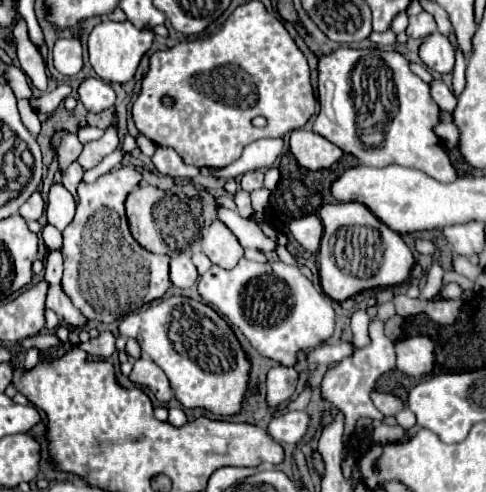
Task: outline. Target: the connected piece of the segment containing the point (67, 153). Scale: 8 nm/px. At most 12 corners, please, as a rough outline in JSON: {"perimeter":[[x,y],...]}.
{"perimeter":[[54,131],[52,153],[60,171],[78,159],[82,143],[72,131]]}

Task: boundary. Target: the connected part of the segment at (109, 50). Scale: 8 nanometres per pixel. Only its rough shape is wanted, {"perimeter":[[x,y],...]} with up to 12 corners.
{"perimeter":[[104,19],[88,35],[90,65],[108,83],[134,77],[154,33]]}

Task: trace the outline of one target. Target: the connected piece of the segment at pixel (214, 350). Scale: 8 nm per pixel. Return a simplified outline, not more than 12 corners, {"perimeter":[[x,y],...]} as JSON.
{"perimeter":[[162,297],[120,333],[184,407],[240,411],[250,365],[212,307]]}

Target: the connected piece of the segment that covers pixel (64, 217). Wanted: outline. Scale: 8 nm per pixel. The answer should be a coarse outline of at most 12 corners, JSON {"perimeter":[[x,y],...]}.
{"perimeter":[[62,183],[52,185],[46,205],[48,223],[64,231],[76,205]]}

